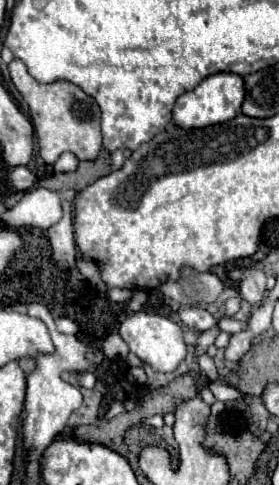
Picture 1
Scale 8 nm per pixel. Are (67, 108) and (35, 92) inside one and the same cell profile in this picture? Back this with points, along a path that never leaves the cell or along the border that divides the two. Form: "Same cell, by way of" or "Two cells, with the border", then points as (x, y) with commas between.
Same cell, by way of (51, 104)

